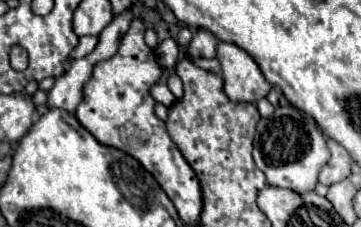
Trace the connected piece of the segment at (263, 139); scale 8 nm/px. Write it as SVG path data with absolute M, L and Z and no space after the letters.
M286 104L278 106L270 118L260 118L254 136L254 162L266 174L270 186L280 186L304 194L314 190L318 182L318 172L328 162L330 154L326 148L326 138L312 116Z

